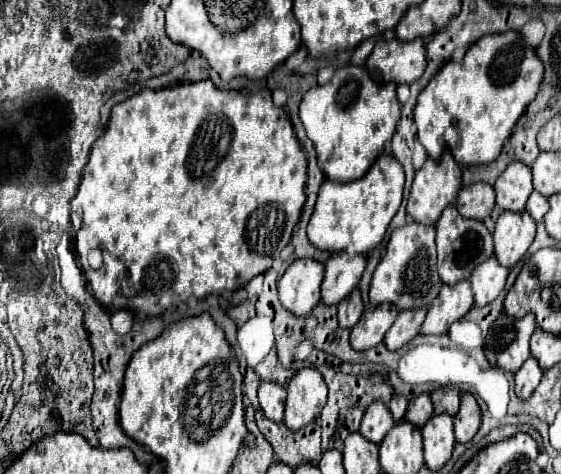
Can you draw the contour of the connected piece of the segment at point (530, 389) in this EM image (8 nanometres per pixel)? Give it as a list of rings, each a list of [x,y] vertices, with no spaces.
[[[530,357],[520,367],[520,371],[516,373],[516,395],[518,395],[518,399],[526,401],[534,393],[534,387],[540,383],[540,379],[542,379],[542,369],[536,363],[536,359]]]

